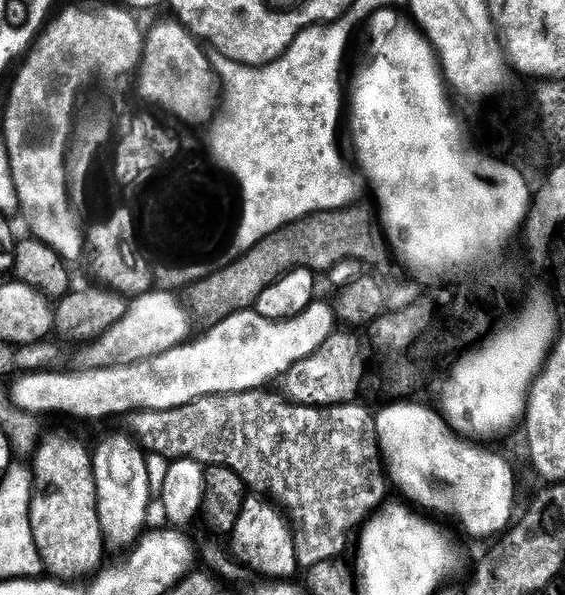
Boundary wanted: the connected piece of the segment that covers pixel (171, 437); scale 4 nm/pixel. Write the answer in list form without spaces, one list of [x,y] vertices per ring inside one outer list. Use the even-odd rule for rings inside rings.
[[[239,391],[233,395],[207,395],[174,409],[134,411],[127,416],[126,423],[128,423],[129,427],[127,427],[127,430],[131,432],[136,442],[144,448],[147,454],[161,454],[162,457],[169,461],[192,459],[194,462],[207,465],[208,467],[234,469],[234,473],[238,473],[238,477],[242,477],[242,481],[253,492],[275,500],[287,512],[293,524],[299,525],[301,522],[306,528],[310,529],[310,539],[302,539],[301,546],[297,548],[296,552],[297,566],[301,570],[307,571],[322,564],[323,561],[340,559],[343,556],[342,553],[350,543],[353,529],[357,528],[356,530],[359,530],[385,504],[387,500],[386,487],[388,488],[388,478],[380,456],[375,414],[372,411],[369,412],[362,406],[362,403],[354,402],[334,407],[310,407],[294,403],[283,394],[280,395],[264,396],[264,393],[257,393],[255,391]]]

